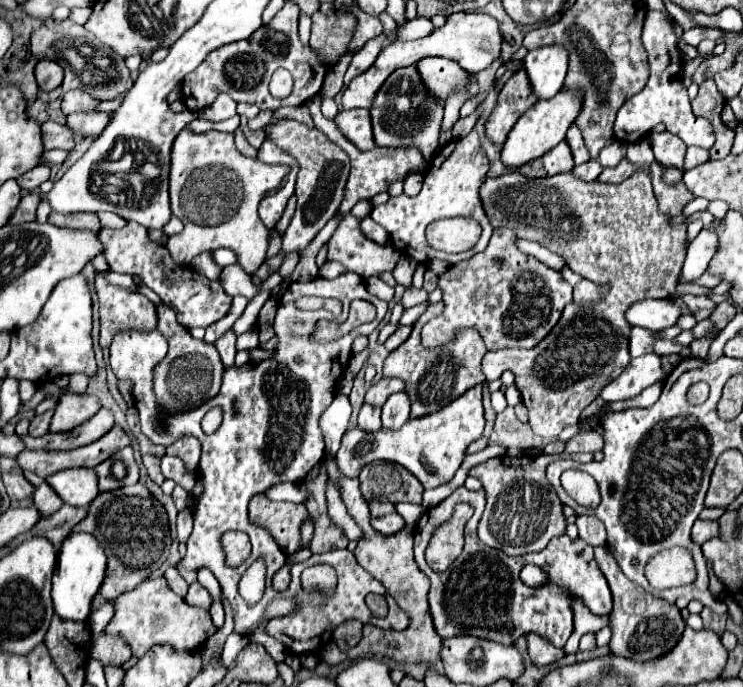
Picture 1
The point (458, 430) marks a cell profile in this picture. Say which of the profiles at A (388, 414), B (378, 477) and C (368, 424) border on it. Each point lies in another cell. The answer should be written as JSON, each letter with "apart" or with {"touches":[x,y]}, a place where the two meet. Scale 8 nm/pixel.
{"A":{"touches":[397,429]},"B":{"touches":[396,463]},"C":{"touches":[368,431]}}

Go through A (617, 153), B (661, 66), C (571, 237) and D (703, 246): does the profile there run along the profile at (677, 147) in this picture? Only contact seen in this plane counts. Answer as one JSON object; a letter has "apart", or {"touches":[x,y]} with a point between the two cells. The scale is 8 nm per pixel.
{"A":"apart","B":{"touches":[677,136]},"C":{"touches":[651,148]},"D":"apart"}

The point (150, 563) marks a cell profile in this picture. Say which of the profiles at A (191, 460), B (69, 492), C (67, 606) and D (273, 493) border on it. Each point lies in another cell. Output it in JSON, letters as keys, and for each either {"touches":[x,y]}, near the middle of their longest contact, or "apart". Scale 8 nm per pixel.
{"A":"apart","B":{"touches":[93,499]},"C":{"touches":[101,548]},"D":"apart"}

